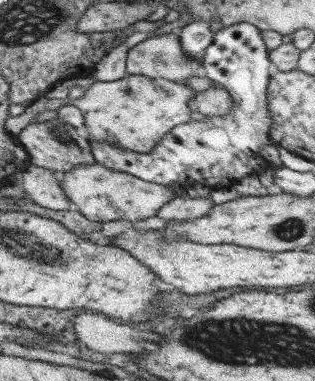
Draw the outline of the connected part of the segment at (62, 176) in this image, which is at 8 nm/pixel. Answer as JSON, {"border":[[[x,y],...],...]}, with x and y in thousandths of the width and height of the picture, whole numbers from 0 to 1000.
{"border":[[[260,428],[225,449],[184,454],[190,483],[232,546],[251,551],[276,575],[305,583],[441,580],[486,570],[521,538],[559,522],[549,499],[508,480],[454,475],[394,449],[359,449],[311,428]]]}

